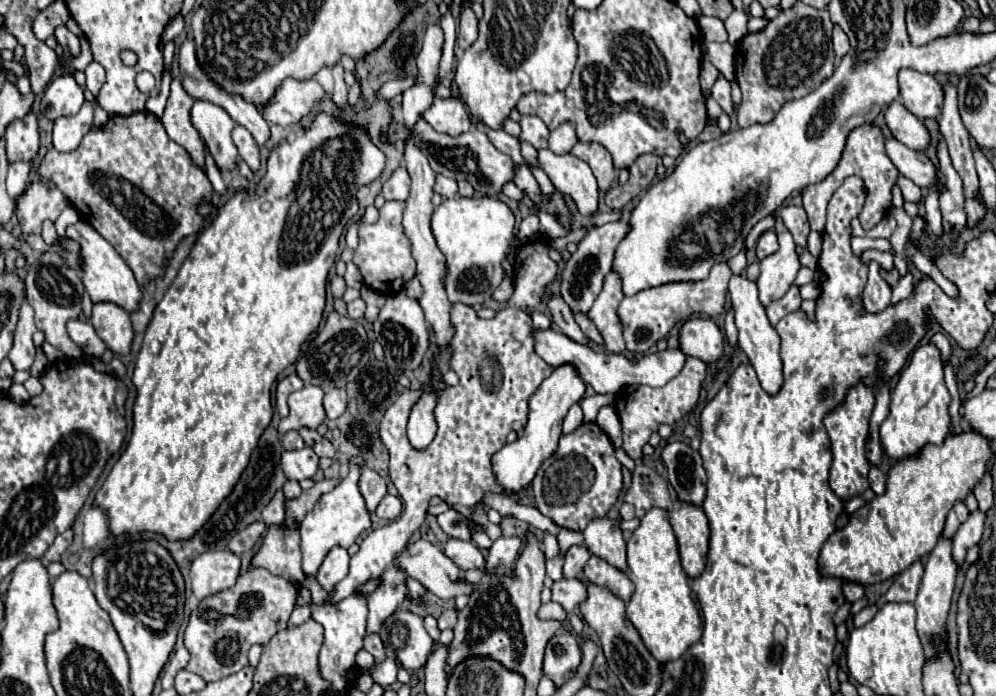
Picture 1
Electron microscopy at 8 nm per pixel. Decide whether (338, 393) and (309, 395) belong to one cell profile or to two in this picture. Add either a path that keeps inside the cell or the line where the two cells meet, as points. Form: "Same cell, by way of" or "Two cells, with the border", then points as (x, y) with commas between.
Two cells, with the border (325, 393), (323, 405), (326, 411), (327, 421)

